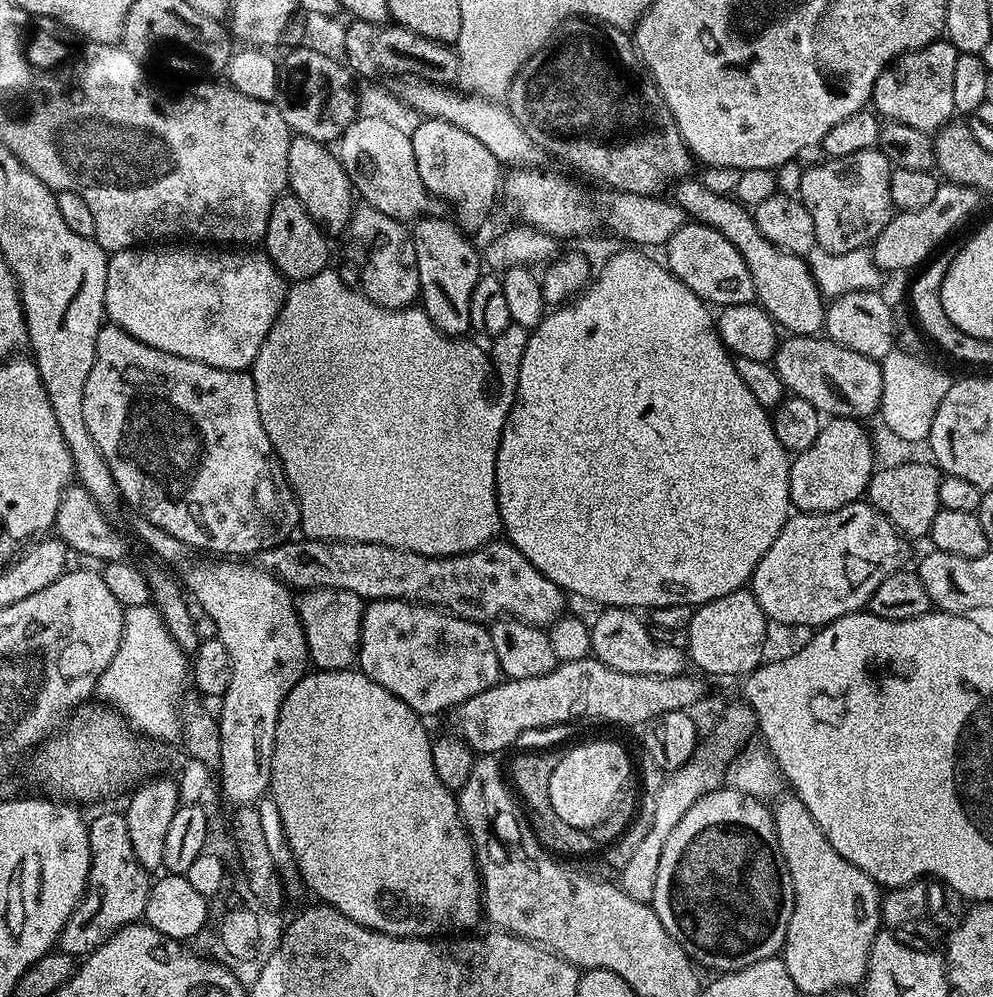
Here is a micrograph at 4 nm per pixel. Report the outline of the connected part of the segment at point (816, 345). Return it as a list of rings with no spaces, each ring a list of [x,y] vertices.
[[[819,335],[784,339],[777,343],[774,367],[791,395],[801,396],[828,418],[865,418],[879,413],[883,384],[877,361]]]

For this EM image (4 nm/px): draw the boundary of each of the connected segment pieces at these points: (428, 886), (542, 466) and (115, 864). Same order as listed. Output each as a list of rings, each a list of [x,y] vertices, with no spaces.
[[[316,670],[311,674],[305,674],[296,685],[290,690],[290,694],[284,700],[284,705],[280,708],[280,717],[278,718],[278,726],[276,727],[276,741],[274,742],[274,750],[272,751],[272,783],[270,785],[270,797],[276,803],[276,812],[280,815],[280,824],[284,827],[284,836],[288,839],[288,848],[292,851],[292,856],[296,859],[296,864],[300,867],[300,872],[304,875],[306,883],[312,887],[312,892],[317,897],[317,901],[323,902],[329,908],[336,908],[346,918],[350,918],[354,922],[358,922],[362,926],[371,928],[373,932],[384,932],[388,936],[410,936],[413,938],[444,938],[449,934],[464,934],[475,926],[479,920],[482,920],[482,893],[480,891],[480,873],[476,866],[476,849],[472,846],[472,839],[468,836],[468,831],[464,829],[464,823],[460,821],[460,805],[458,796],[451,788],[447,788],[442,782],[442,778],[438,778],[438,774],[434,770],[434,758],[432,757],[432,741],[433,737],[428,736],[428,732],[424,729],[425,721],[414,710],[410,710],[410,706],[406,706],[406,702],[402,702],[394,694],[390,694],[390,690],[386,690],[382,686],[378,686],[378,682],[374,682],[363,672],[359,670]]]
[[[628,251],[632,252],[614,253],[601,266],[600,273],[597,276],[595,273],[591,283],[575,299],[549,311],[540,321],[539,326],[529,331],[526,354],[522,354],[518,382],[514,385],[516,401],[511,401],[508,418],[504,421],[504,429],[500,435],[500,445],[496,451],[496,501],[500,511],[500,526],[508,543],[513,544],[539,572],[546,574],[546,578],[550,578],[550,582],[563,588],[565,593],[572,595],[573,592],[574,595],[581,596],[584,600],[593,600],[594,603],[600,604],[599,606],[627,608],[629,610],[636,610],[635,608],[651,610],[675,604],[699,606],[714,598],[722,598],[731,592],[741,591],[751,581],[752,571],[758,566],[758,562],[764,557],[766,550],[770,550],[770,546],[774,546],[774,538],[778,538],[778,534],[784,529],[785,522],[790,519],[790,509],[792,508],[790,474],[788,473],[790,454],[784,449],[782,442],[778,442],[778,434],[774,434],[769,409],[762,407],[758,398],[754,398],[754,394],[750,394],[750,390],[746,390],[746,382],[742,382],[742,378],[738,374],[732,353],[720,341],[720,333],[716,331],[713,313],[708,313],[710,311],[709,305],[701,300],[698,294],[694,294],[694,290],[690,290],[677,276],[669,272],[661,261],[659,264],[658,261],[651,260],[648,257],[651,255],[647,251]]]
[[[123,811],[104,812],[90,820],[88,841],[92,847],[88,886],[66,926],[62,926],[58,941],[59,951],[73,958],[88,956],[120,928],[137,923],[143,917],[150,887],[149,873],[144,871],[138,858],[134,858],[134,846],[130,846],[130,830],[126,830]]]

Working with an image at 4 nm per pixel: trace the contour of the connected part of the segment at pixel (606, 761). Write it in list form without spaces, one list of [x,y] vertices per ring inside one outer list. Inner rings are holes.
[[[592,740],[589,744],[580,744],[561,755],[554,769],[554,778],[550,778],[550,806],[554,806],[554,814],[558,814],[562,822],[581,830],[590,830],[604,817],[606,810],[610,810],[610,802],[618,798],[618,790],[622,790],[628,783],[627,750],[612,740]]]

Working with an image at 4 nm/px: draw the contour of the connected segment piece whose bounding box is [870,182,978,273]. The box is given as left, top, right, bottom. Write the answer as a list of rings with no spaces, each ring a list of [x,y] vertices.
[[[944,182],[938,194],[934,194],[934,202],[930,202],[930,206],[922,206],[922,210],[913,212],[896,212],[871,245],[870,251],[877,266],[888,273],[892,270],[912,270],[923,265],[939,249],[936,247],[975,210],[976,199],[976,189]]]

